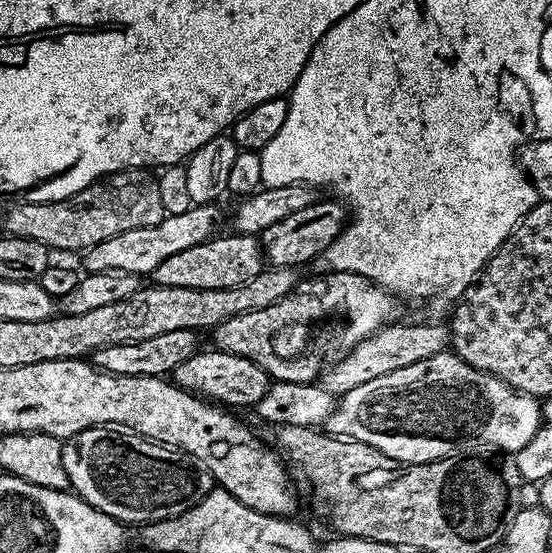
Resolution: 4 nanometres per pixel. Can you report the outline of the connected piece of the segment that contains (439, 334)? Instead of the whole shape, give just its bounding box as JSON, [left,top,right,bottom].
[320,321,451,399]

